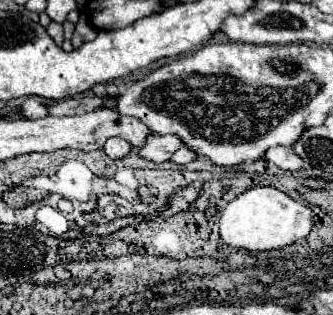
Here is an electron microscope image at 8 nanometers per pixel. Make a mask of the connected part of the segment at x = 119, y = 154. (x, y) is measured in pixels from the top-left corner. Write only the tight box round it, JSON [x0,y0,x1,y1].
[103,138,131,160]

